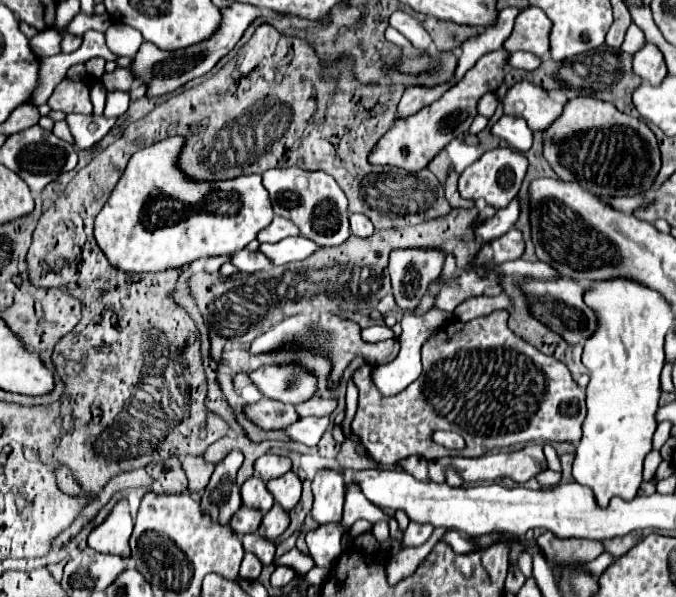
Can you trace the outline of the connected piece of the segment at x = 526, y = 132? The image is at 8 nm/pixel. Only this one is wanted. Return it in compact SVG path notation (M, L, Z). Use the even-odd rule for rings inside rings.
M503 115L491 127L491 131L493 131L493 135L509 141L509 145L519 151L529 151L533 145L533 131L527 127L527 123L521 117Z

